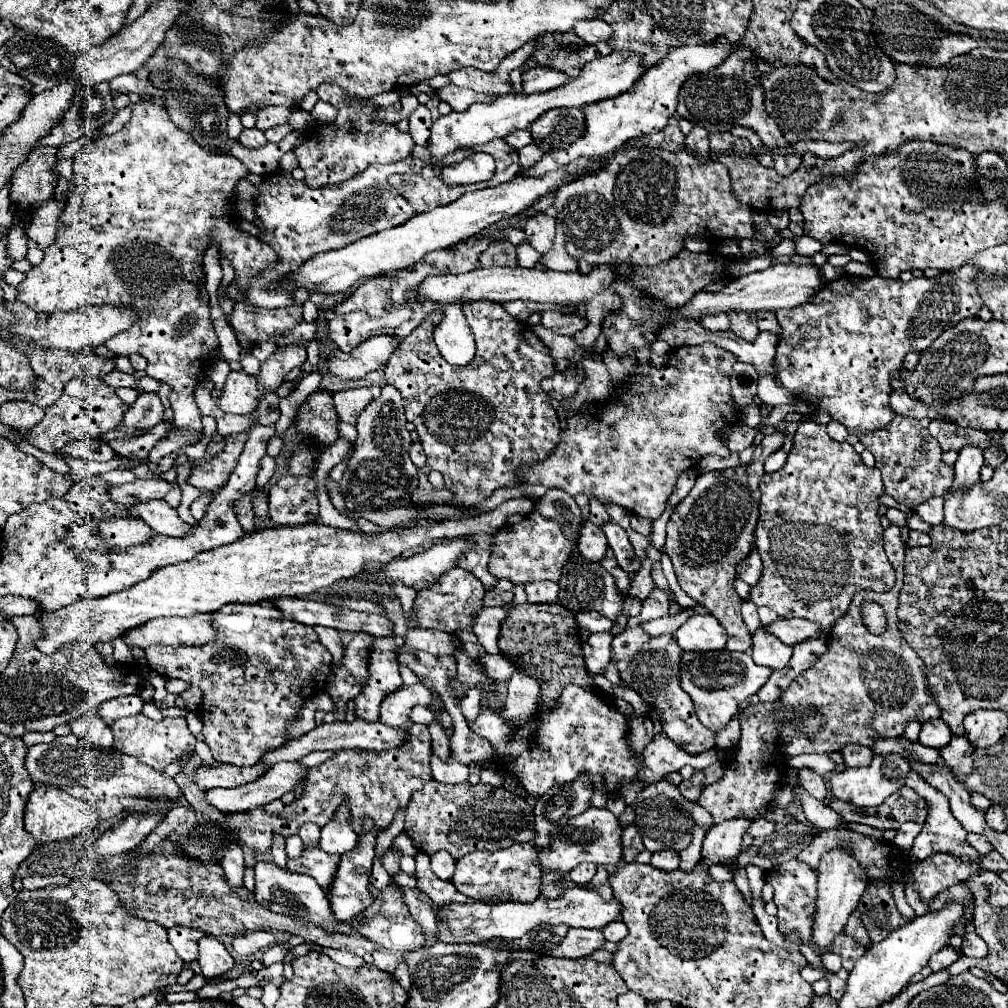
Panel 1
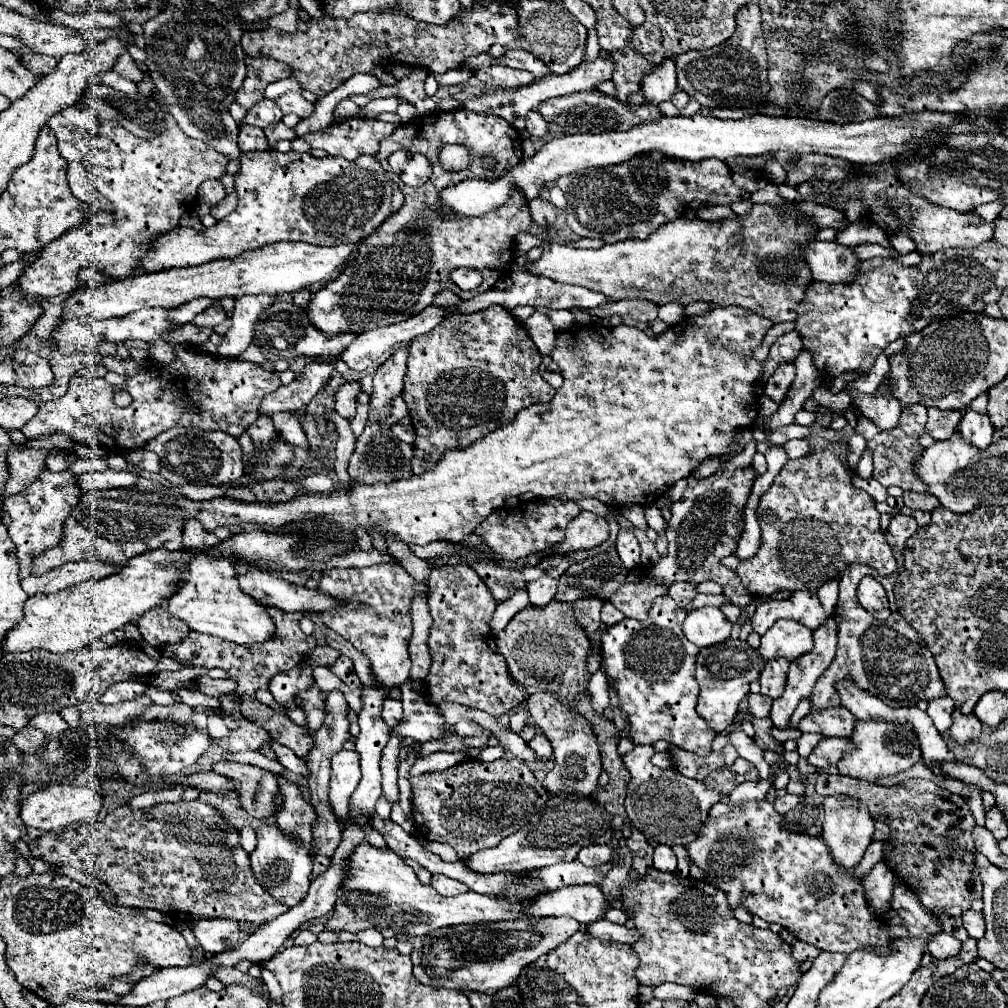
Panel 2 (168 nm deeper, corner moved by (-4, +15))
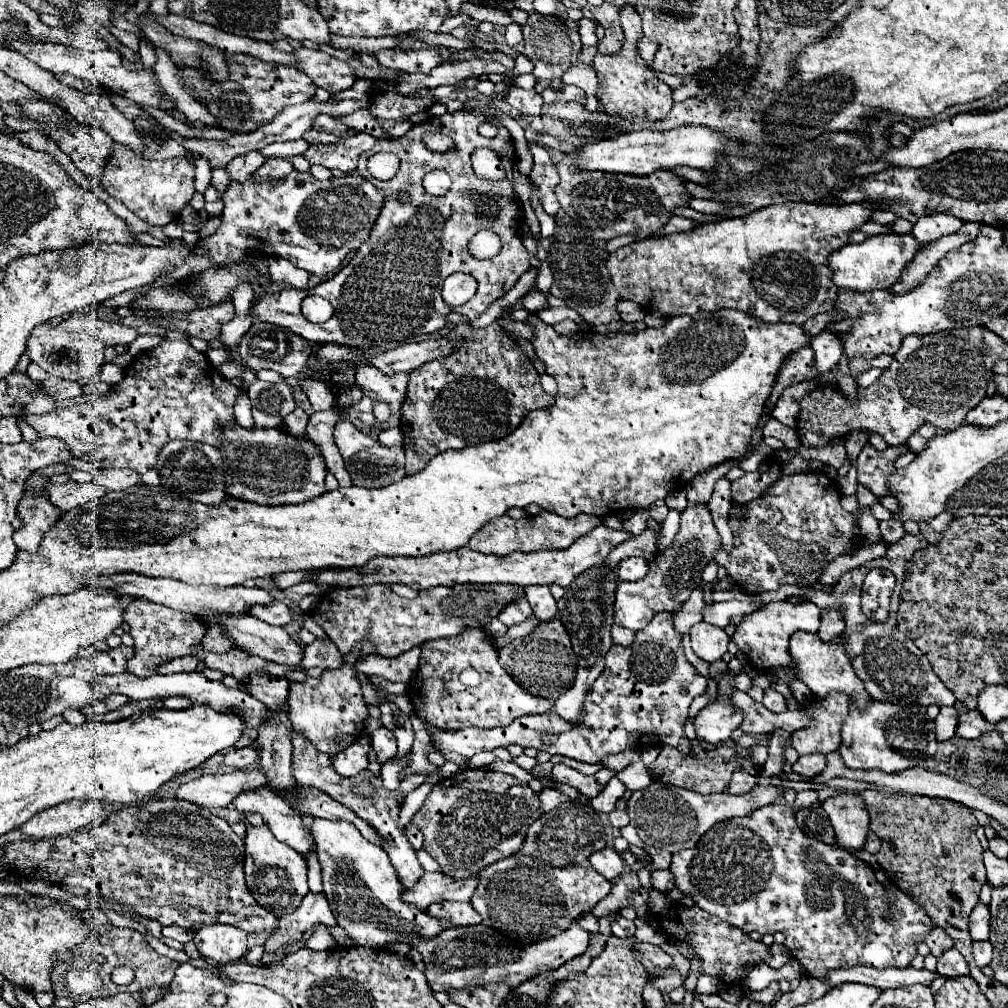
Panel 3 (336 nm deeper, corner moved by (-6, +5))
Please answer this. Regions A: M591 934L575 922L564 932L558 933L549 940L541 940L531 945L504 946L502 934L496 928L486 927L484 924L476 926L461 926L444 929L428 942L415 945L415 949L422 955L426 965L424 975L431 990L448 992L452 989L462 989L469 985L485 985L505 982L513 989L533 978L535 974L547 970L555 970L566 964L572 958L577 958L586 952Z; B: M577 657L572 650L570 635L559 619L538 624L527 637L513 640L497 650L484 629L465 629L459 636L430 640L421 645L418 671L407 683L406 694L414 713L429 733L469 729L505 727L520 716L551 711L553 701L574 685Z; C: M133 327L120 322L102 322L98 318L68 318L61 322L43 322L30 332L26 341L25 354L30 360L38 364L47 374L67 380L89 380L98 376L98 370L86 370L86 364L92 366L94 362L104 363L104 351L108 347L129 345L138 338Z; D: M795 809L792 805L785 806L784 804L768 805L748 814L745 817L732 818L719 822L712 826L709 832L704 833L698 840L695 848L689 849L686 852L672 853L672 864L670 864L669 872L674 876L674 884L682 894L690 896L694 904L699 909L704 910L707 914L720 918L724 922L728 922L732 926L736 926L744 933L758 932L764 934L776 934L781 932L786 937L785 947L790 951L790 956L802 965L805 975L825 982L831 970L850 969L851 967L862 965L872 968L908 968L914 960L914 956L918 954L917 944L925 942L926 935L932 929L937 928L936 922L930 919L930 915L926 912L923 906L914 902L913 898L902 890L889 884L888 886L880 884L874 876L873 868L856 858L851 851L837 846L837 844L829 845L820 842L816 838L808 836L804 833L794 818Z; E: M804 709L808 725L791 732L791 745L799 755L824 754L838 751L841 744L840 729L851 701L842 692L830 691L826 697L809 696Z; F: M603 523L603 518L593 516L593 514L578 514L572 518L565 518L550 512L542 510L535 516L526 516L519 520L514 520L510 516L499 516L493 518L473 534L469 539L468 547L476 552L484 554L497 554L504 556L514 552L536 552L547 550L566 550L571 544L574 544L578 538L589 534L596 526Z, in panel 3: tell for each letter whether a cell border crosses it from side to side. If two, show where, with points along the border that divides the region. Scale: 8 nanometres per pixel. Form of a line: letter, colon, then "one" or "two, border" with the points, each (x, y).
A: one
B: two, border (497, 650), (499, 663), (521, 687), (534, 695), (552, 701)
C: one
D: one
E: one
F: one

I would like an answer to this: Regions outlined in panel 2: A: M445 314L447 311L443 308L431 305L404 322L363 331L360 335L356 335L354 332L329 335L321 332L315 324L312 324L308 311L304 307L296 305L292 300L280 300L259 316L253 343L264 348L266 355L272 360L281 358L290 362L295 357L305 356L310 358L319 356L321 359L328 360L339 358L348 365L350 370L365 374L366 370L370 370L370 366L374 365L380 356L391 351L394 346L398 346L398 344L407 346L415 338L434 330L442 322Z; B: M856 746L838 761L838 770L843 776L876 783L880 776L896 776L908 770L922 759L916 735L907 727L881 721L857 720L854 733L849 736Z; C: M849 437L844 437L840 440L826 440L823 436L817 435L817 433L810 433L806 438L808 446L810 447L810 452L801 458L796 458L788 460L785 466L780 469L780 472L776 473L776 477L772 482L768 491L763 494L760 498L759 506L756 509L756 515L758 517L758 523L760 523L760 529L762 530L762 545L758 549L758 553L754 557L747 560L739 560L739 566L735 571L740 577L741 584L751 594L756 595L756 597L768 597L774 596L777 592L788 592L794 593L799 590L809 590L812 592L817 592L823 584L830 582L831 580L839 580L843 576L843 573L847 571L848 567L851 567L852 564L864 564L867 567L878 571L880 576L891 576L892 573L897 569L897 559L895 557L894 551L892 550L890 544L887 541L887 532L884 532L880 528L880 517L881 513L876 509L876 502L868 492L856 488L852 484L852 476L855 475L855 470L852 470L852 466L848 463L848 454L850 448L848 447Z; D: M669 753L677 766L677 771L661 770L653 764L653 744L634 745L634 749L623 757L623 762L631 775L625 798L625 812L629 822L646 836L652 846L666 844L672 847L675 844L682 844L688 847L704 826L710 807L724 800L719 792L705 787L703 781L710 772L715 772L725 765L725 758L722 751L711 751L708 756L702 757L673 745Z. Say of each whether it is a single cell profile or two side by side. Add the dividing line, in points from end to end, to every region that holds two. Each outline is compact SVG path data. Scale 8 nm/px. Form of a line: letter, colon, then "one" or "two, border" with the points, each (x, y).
A: two, border (357, 335), (347, 346), (339, 357)
B: one
C: one
D: two, border (677, 771), (687, 777), (702, 781)

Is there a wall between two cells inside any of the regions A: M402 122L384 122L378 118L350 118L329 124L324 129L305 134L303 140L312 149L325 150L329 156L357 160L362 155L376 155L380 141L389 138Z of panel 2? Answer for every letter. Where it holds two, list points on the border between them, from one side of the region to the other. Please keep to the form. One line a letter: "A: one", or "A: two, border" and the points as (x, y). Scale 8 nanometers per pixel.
A: one

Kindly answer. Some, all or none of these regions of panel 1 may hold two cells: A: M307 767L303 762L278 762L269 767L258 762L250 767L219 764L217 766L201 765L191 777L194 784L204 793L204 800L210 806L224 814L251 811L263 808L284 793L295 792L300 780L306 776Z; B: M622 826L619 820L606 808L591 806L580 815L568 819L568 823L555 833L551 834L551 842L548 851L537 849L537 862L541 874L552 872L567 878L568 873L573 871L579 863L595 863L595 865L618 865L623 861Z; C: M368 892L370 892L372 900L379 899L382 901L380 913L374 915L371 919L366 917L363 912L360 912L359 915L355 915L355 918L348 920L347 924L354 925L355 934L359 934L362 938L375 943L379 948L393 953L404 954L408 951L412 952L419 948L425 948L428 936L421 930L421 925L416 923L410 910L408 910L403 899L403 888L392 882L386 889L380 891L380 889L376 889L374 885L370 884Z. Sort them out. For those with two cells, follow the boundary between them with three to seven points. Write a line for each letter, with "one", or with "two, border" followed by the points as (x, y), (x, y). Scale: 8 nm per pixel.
A: two, border (269, 767), (262, 775), (250, 782), (237, 786), (215, 787), (203, 792)
B: one
C: one

